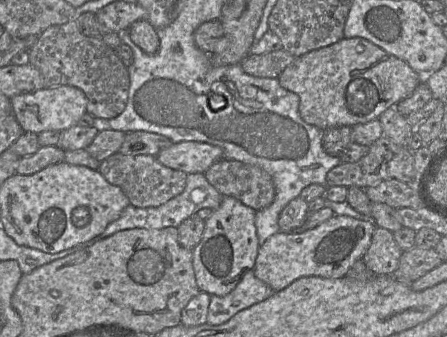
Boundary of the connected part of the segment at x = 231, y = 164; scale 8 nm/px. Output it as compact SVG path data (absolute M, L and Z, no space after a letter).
M222 159L204 175L220 194L233 197L255 211L270 206L275 200L272 178L258 166Z

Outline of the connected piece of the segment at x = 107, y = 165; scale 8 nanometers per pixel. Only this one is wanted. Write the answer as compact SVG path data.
M114 153L100 162L98 171L113 185L118 186L135 207L158 207L181 194L187 175L161 164L155 156Z

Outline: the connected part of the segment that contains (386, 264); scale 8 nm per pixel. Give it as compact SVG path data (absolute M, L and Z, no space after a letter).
M376 227L370 246L362 259L375 274L392 276L398 268L402 253L393 233Z

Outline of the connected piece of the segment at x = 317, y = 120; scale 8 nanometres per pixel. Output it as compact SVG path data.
M343 38L329 46L296 57L278 76L280 85L299 96L299 114L308 124L320 130L338 126L354 126L379 119L380 115L407 98L420 83L420 75L405 61L361 38Z

